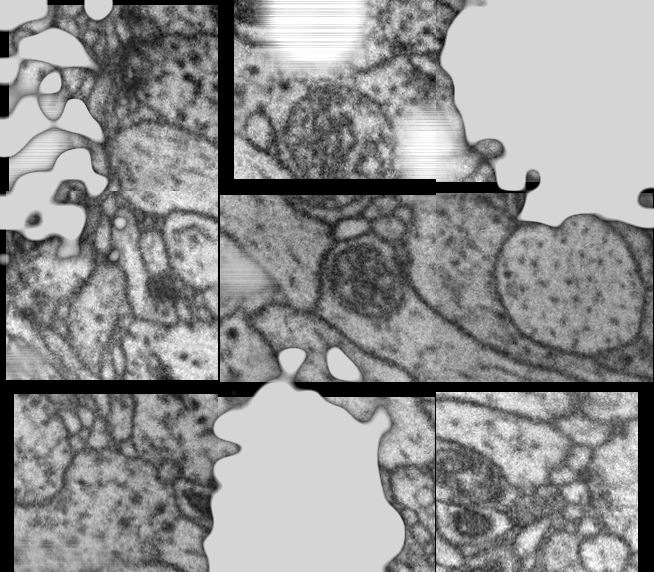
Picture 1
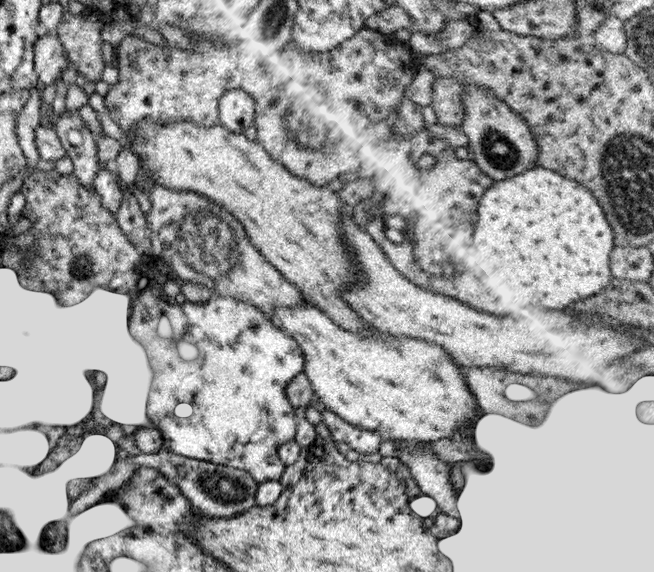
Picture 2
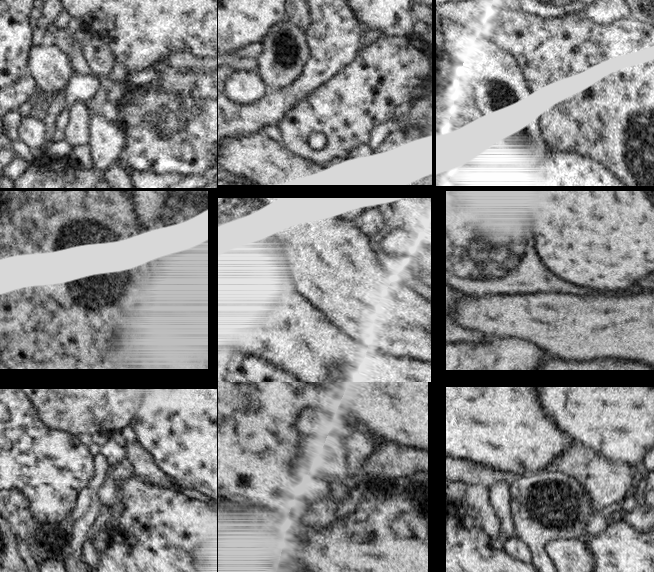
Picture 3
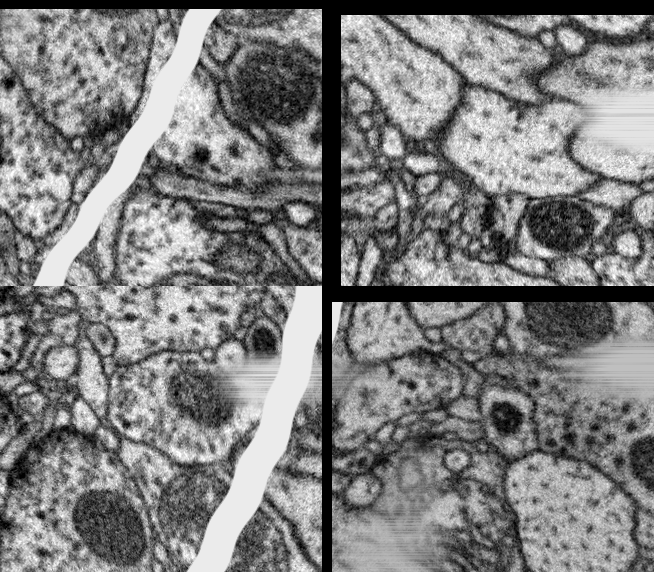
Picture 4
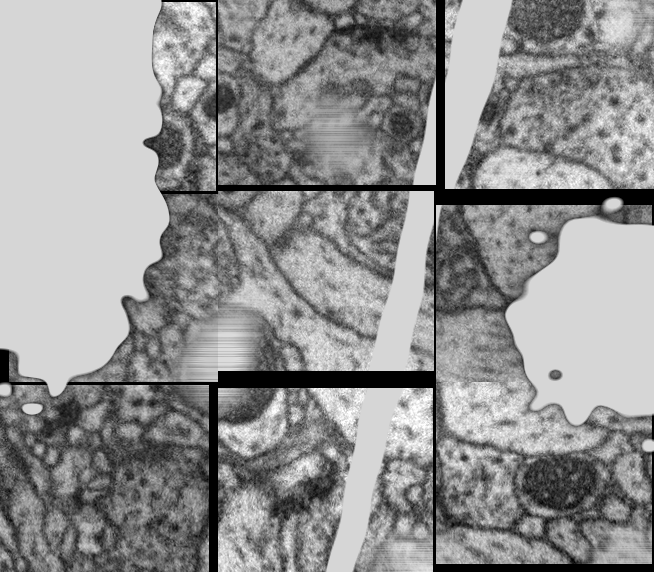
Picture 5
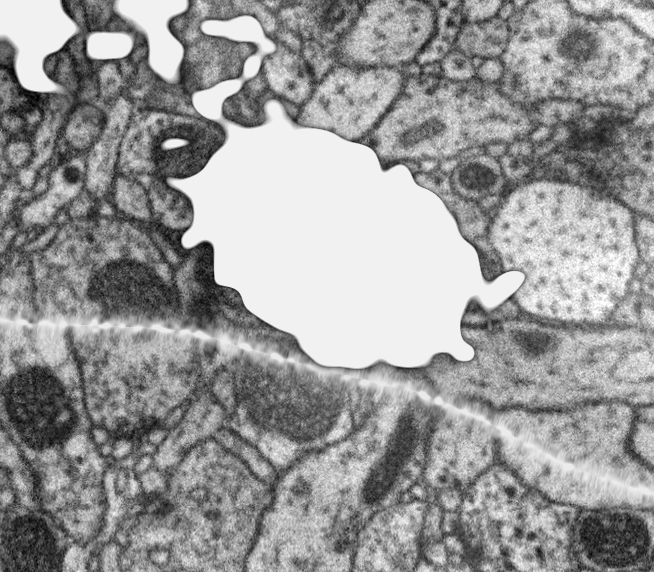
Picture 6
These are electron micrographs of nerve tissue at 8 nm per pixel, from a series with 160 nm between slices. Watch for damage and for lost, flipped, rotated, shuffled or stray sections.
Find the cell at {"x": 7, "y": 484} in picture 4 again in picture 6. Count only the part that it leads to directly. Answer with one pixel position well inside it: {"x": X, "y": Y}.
{"x": 67, "y": 180}

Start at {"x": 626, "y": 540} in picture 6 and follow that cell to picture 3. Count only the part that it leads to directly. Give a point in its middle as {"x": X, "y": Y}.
{"x": 541, "y": 509}

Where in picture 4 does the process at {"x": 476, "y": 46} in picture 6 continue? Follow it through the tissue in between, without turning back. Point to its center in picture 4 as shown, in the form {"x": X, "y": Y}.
{"x": 476, "y": 332}

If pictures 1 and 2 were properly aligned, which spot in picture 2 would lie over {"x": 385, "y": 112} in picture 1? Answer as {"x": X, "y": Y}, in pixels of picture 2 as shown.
{"x": 345, "y": 85}

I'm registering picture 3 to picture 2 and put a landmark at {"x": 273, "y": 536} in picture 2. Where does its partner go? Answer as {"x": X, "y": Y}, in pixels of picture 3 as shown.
{"x": 317, "y": 556}

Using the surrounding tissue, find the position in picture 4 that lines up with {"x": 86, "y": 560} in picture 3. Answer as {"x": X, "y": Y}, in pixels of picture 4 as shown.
{"x": 103, "y": 283}

